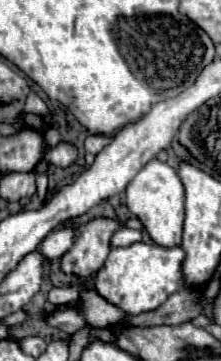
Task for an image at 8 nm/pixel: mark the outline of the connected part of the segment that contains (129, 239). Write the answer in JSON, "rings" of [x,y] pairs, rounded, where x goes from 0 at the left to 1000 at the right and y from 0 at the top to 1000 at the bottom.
{"rings":[[[557,629],[557,634],[538,634],[538,640],[511,651],[502,679],[511,679],[511,684],[593,679],[593,673],[620,673],[620,668],[638,668],[638,662],[647,662],[647,645],[638,645],[638,640],[602,640],[602,634]]]}

